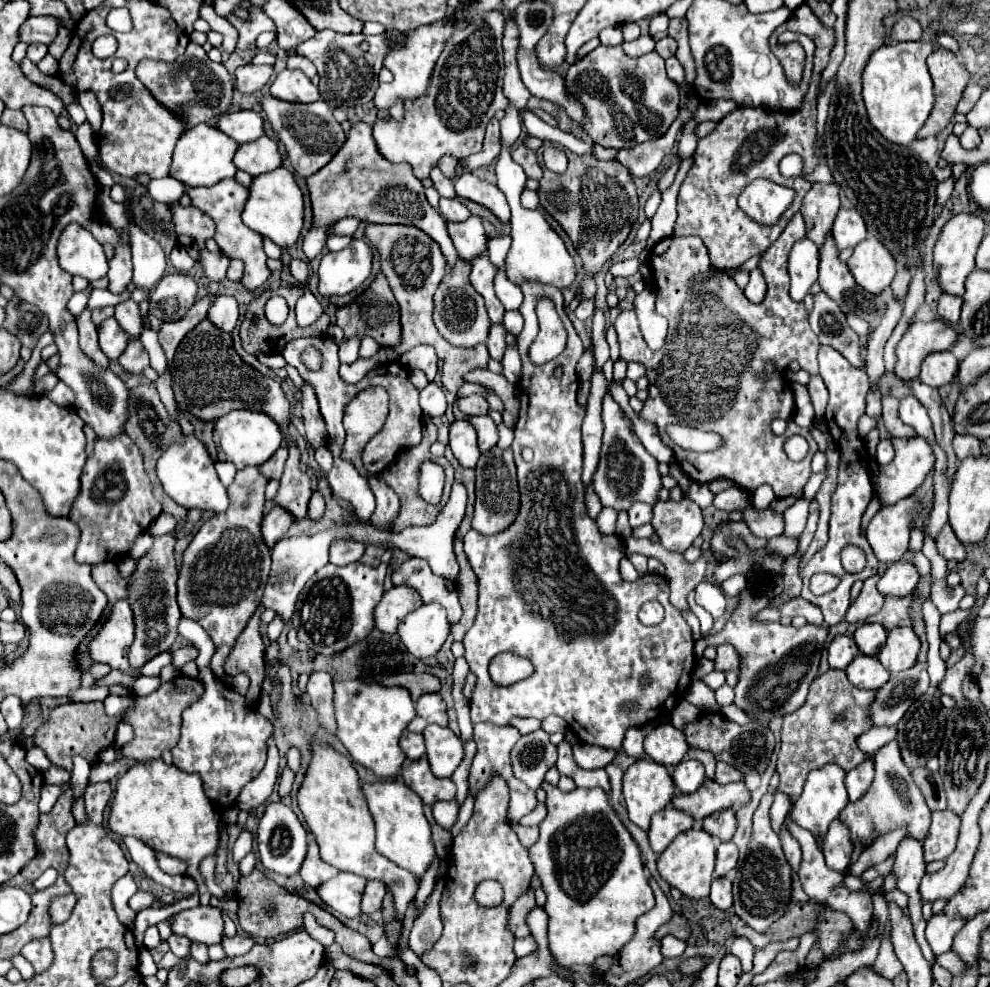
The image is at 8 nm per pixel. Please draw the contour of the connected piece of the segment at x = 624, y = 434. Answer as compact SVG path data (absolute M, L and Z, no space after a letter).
M606 393L602 401L602 421L604 421L604 439L600 451L600 463L594 473L594 489L604 507L612 507L616 511L630 509L632 503L644 501L654 505L658 499L658 491L662 489L658 461L644 449L640 439L634 433L632 421L624 415L620 405Z

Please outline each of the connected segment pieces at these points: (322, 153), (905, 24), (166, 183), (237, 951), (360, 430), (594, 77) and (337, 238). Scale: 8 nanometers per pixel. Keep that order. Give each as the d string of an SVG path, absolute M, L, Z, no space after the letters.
M264 97L262 107L268 115L274 133L284 141L292 167L298 175L310 177L316 171L320 171L346 141L346 133L334 119L332 107L322 99L306 105L306 103L288 103L288 101L278 101L274 97Z
M904 15L890 31L890 39L894 43L900 43L900 41L920 41L922 39L922 27L916 19Z
M164 177L164 179L152 179L148 183L148 193L154 201L160 203L170 203L170 201L178 201L184 193L186 193L186 185L180 181L176 181L174 177Z
M236 935L232 939L224 937L222 945L224 945L224 951L228 957L236 957L236 955L246 955L256 945L256 941L252 937L238 937Z
M368 387L356 399L352 399L346 407L344 429L344 459L352 459L358 472L365 472L360 453L364 445L382 429L388 417L388 395L382 387Z
M598 45L584 55L584 59L570 65L564 87L584 107L582 129L602 147L630 149L638 143L662 137L680 107L678 85L668 79L664 59L656 51L642 57L628 57L622 47Z
M332 235L330 239L328 239L328 249L330 251L340 251L340 249L344 249L344 247L348 247L350 245L350 241L352 241L352 237L350 235Z

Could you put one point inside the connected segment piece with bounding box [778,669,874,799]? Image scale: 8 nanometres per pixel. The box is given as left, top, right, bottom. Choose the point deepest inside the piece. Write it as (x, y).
(825, 730)

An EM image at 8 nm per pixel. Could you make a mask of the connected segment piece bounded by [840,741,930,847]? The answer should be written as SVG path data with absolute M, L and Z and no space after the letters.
M896 741L886 743L874 755L874 763L876 763L876 777L874 777L868 793L862 797L862 801L848 803L844 807L844 811L840 813L840 819L848 825L848 829L852 833L852 841L856 841L856 837L858 837L862 841L862 845L866 847L870 843L872 827L876 827L878 833L884 835L902 825L908 825L910 837L918 837L922 841L930 827L930 809L928 809L920 789L914 785L914 781L910 777L910 769L906 769L906 765L900 757L898 743Z

